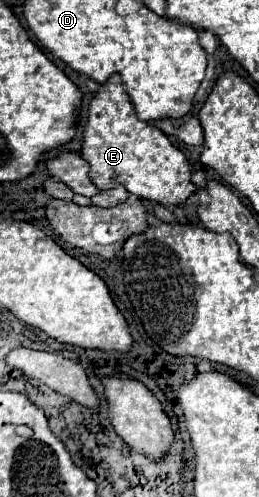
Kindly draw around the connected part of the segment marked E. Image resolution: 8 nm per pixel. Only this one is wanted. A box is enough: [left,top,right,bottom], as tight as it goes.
[81,73,195,207]

